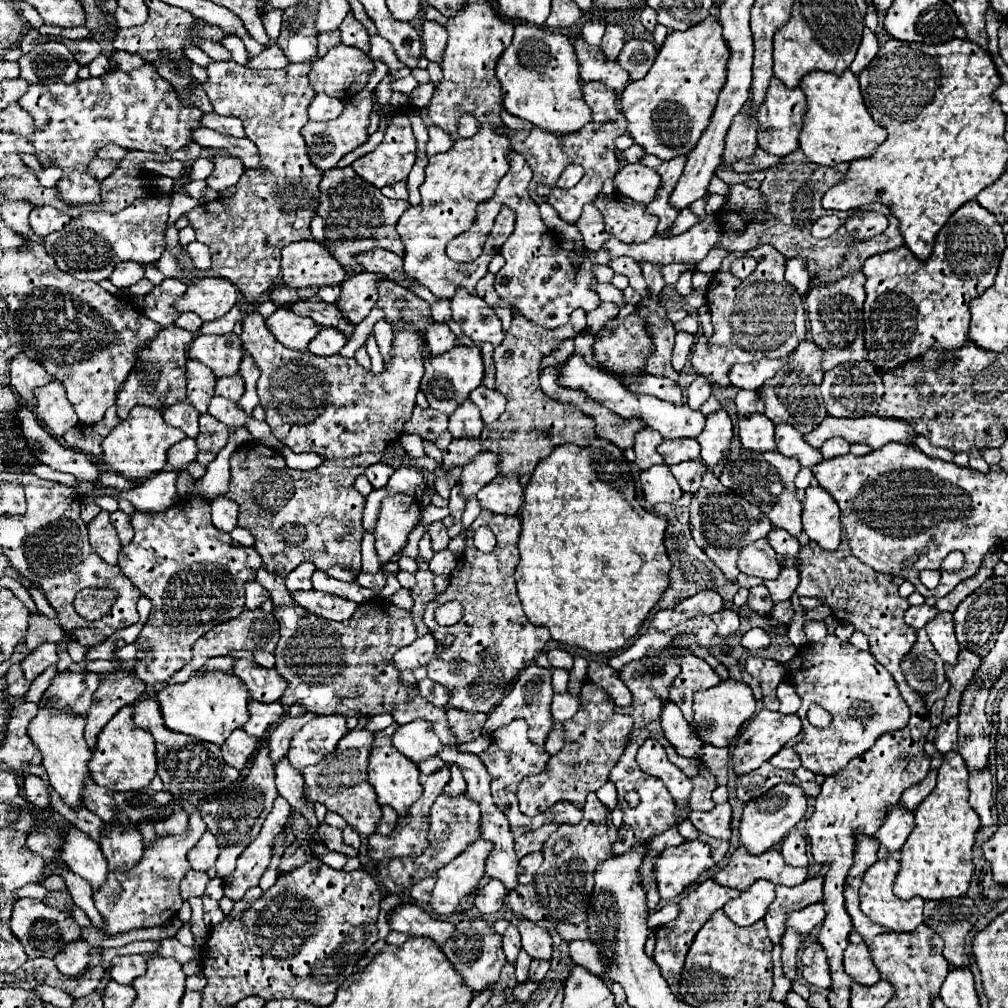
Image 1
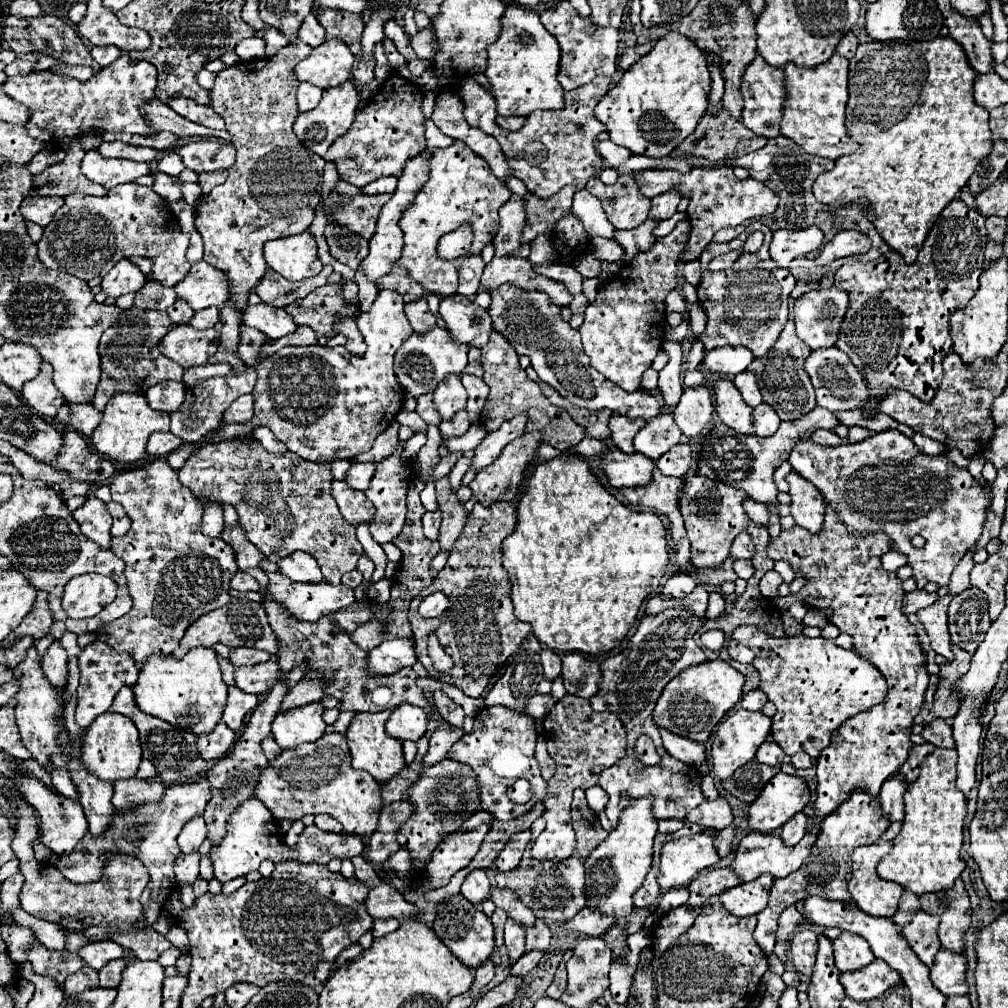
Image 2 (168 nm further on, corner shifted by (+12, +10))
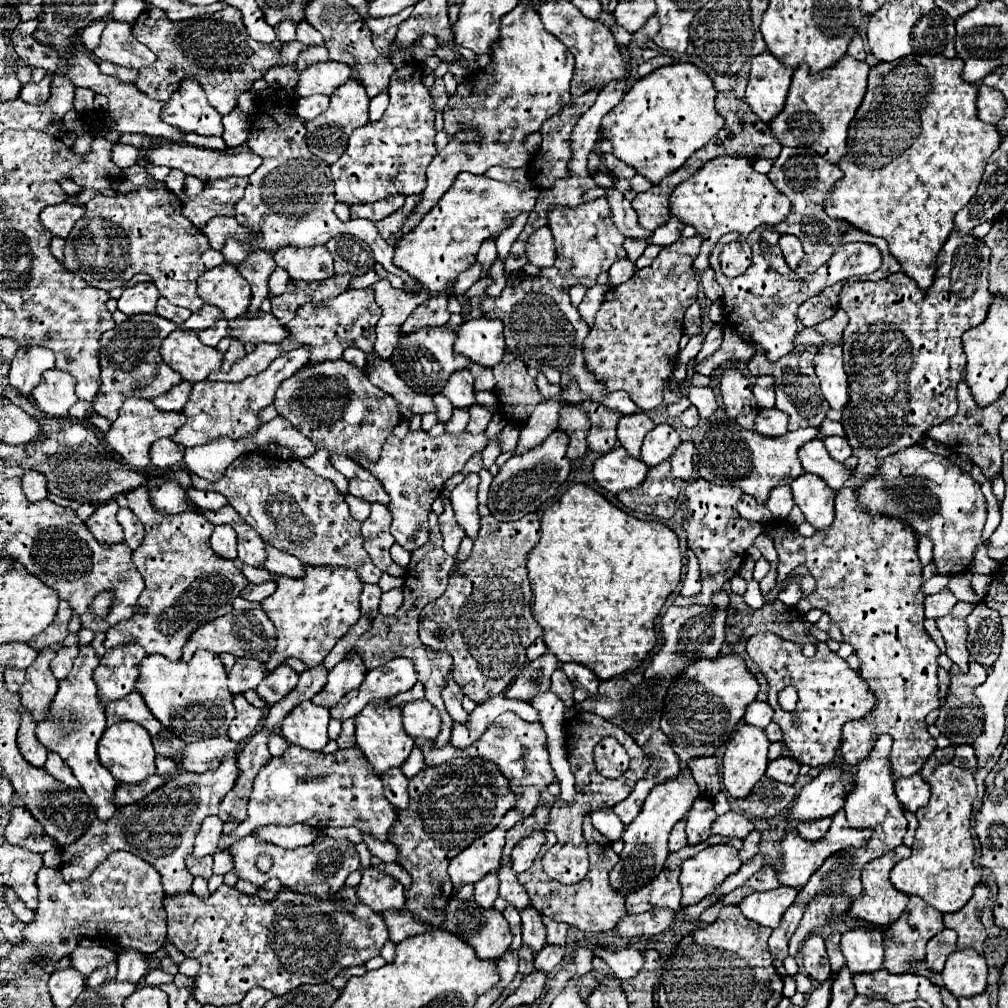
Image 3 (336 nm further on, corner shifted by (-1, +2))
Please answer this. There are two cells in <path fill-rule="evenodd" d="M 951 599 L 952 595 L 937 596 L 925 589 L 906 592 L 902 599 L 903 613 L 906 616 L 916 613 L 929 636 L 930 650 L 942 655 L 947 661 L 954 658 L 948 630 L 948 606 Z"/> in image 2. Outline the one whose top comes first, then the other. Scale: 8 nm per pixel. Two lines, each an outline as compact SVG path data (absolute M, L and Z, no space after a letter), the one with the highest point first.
M925 589L906 592L902 599L902 611L906 616L911 615L911 613L917 614L917 611L932 605L937 599L936 593L928 593Z
M952 595L938 596L938 599L928 607L917 611L919 621L929 636L930 650L942 655L947 661L954 658L952 653L952 641L948 630L948 606Z

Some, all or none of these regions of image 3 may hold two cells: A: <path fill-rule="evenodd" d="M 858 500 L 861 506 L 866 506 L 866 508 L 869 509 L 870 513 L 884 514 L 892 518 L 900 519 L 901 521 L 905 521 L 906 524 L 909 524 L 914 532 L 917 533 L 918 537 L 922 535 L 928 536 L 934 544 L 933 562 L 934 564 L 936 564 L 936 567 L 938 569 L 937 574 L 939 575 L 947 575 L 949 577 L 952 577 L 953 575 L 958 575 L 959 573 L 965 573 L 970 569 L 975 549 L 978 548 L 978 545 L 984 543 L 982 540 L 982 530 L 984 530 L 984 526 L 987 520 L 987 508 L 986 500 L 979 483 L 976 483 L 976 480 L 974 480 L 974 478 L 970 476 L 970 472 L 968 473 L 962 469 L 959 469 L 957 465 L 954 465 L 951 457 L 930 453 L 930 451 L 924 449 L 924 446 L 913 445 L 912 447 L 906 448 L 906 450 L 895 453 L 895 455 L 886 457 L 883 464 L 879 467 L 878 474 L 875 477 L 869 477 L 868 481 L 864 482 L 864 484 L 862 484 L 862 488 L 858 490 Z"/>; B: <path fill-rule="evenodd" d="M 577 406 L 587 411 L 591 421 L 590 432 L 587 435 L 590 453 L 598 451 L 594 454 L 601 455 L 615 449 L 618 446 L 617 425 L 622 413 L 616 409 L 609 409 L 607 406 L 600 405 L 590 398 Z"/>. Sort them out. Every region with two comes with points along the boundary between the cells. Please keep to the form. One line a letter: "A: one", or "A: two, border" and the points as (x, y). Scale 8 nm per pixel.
A: one
B: one

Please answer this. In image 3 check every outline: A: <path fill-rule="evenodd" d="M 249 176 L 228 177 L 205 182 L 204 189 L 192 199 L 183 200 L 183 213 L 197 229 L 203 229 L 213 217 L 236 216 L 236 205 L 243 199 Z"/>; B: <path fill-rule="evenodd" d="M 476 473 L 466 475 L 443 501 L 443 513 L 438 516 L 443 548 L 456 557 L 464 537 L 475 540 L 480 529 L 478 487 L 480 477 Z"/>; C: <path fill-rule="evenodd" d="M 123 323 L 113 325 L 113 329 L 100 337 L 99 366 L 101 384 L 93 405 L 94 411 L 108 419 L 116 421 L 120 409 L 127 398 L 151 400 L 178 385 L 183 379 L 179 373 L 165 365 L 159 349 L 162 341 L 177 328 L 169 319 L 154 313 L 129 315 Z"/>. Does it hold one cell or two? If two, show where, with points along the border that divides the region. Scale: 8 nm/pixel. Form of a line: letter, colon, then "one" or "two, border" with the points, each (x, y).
A: one
B: two, border (448, 496), (455, 520), (467, 535)
C: one

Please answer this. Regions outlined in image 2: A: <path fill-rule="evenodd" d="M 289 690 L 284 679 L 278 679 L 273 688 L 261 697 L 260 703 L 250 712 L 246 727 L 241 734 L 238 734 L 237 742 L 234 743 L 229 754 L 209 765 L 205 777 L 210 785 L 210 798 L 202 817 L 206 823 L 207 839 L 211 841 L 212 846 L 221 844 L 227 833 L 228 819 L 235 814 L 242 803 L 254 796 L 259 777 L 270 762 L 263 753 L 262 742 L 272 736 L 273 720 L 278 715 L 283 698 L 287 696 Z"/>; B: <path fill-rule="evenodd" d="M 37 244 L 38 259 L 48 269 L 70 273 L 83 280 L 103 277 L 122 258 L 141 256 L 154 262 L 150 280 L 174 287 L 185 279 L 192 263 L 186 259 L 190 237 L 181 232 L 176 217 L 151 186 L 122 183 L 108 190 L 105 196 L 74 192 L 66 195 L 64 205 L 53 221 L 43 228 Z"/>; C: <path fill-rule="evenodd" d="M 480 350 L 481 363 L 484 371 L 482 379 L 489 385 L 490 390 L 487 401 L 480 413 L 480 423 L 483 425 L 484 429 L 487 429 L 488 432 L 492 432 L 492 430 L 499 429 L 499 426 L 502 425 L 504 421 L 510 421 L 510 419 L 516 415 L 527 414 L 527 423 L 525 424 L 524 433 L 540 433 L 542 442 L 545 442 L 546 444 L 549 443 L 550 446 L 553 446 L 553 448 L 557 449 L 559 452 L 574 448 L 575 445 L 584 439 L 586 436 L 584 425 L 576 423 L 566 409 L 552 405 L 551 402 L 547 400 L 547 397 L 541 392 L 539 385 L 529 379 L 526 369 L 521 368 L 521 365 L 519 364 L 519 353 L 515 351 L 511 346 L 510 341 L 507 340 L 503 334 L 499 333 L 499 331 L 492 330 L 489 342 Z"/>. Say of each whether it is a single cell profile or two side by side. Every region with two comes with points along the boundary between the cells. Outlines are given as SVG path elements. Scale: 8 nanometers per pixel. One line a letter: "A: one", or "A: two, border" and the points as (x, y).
A: one
B: one
C: one

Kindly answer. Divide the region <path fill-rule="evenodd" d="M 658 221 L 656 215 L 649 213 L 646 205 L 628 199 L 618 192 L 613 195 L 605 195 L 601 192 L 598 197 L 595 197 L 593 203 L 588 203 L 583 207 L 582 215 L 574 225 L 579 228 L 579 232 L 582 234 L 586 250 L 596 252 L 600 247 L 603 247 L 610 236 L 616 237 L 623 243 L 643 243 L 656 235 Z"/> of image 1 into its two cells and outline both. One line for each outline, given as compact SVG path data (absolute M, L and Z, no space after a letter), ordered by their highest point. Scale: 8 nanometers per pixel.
M615 192L595 197L593 205L603 214L607 234L628 244L639 244L656 235L659 219L646 205Z
M588 203L583 207L582 215L579 216L574 225L579 228L579 232L583 237L582 240L588 251L599 251L599 248L603 247L610 238L606 231L603 214L593 203Z

